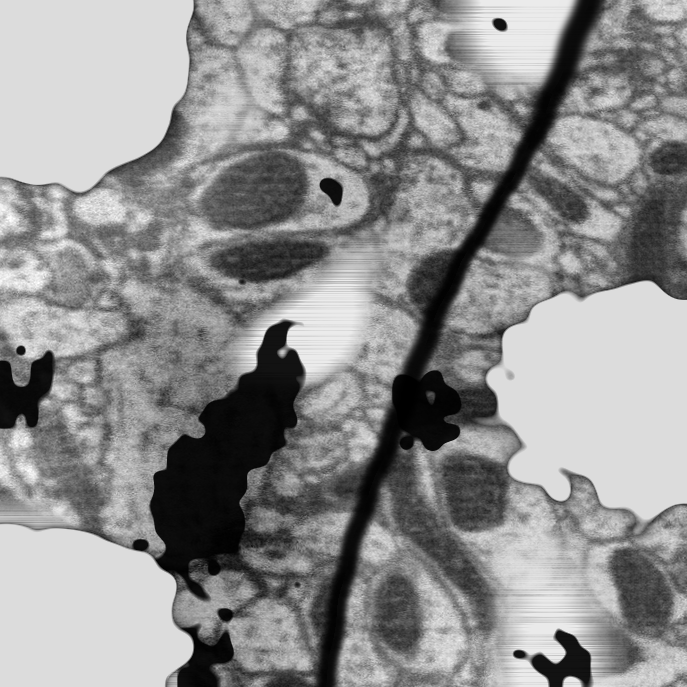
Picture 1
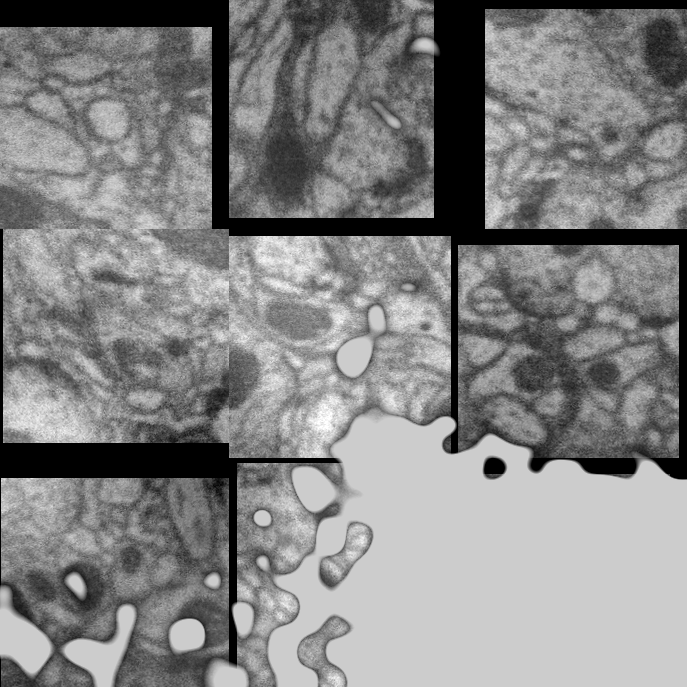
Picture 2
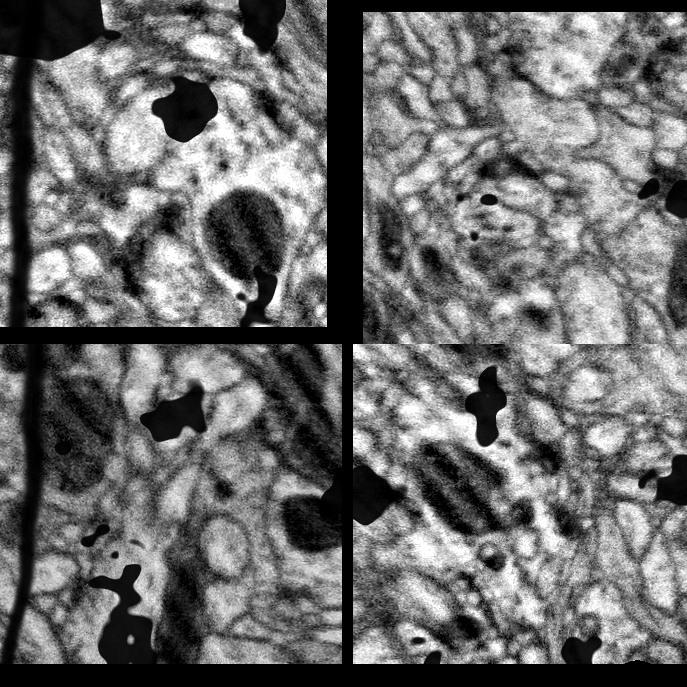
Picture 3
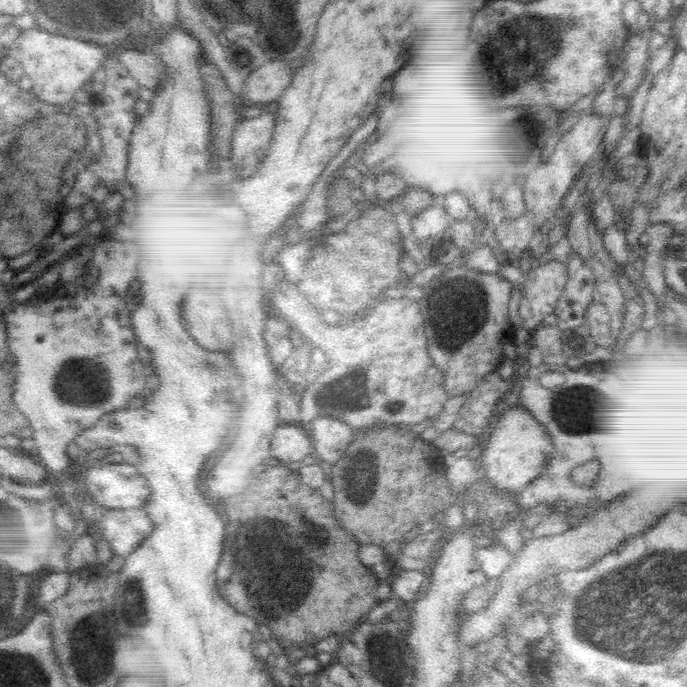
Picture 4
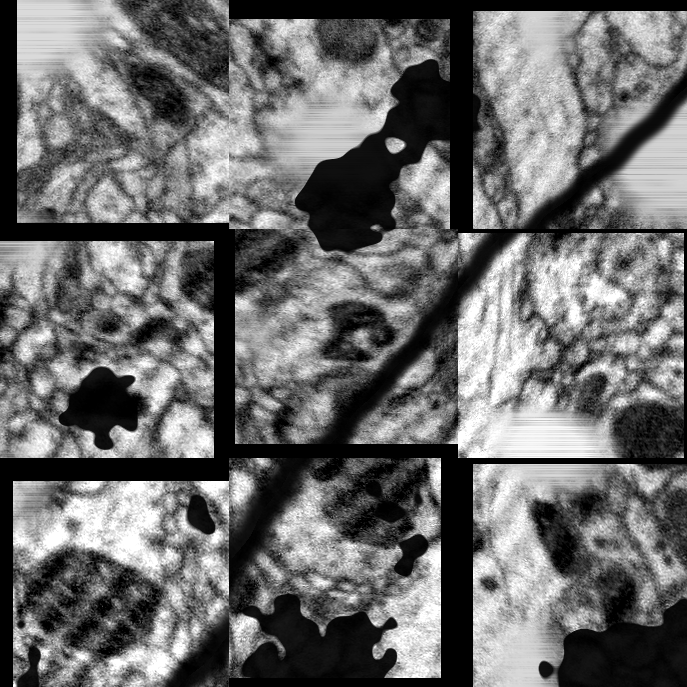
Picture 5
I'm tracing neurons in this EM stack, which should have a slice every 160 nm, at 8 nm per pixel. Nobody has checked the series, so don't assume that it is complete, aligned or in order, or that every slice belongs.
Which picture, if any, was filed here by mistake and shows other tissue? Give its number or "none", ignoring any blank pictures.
1

